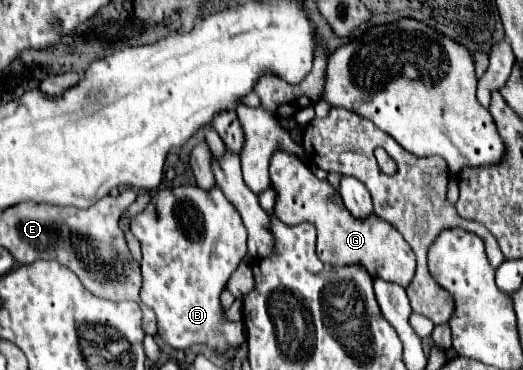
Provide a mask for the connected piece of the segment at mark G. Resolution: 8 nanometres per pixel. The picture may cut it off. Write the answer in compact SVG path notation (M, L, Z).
M274 153L270 165L270 181L278 193L274 213L286 225L312 223L318 231L316 255L326 265L350 265L360 263L374 279L380 277L406 288L416 270L416 256L394 225L378 215L356 219L348 213L340 201L340 193L324 179L318 179L296 155Z

